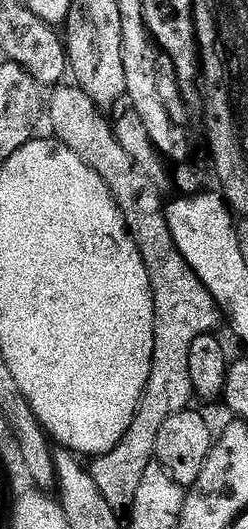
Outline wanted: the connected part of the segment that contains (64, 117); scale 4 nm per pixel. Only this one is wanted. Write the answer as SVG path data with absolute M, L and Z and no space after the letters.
M67 85L56 87L49 96L47 118L51 120L52 135L83 163L91 166L111 190L138 244L142 262L149 272L150 288L154 292L154 348L150 378L143 398L125 436L109 453L98 455L89 466L94 483L106 503L116 512L121 512L131 506L145 469L153 464L157 436L164 422L190 407L189 402L195 395L189 374L189 350L195 338L216 329L219 318L221 322L221 312L208 288L185 261L173 240L165 199L157 188L156 179L124 150L116 137L114 125L102 115L104 113L92 98L78 85Z

